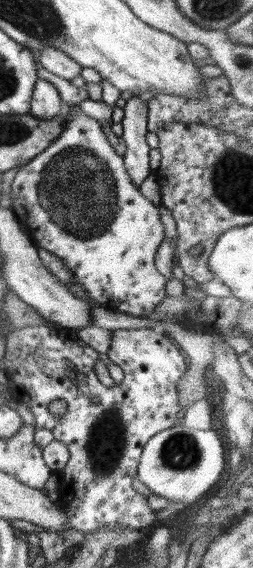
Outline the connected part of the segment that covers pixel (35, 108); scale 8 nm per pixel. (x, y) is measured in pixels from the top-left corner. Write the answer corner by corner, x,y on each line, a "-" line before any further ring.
38,78
30,102
30,113
41,120
51,120
63,110
64,104
58,88

